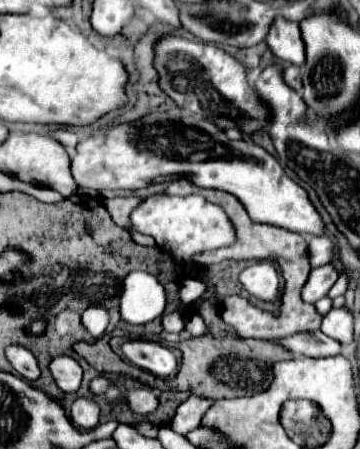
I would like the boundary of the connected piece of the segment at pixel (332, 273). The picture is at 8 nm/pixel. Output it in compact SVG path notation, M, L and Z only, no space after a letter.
M323 265L323 267L313 269L309 275L309 281L305 283L305 287L301 291L303 301L315 303L321 297L325 297L329 293L329 289L335 285L335 281L339 279L339 275L341 273L333 265Z

